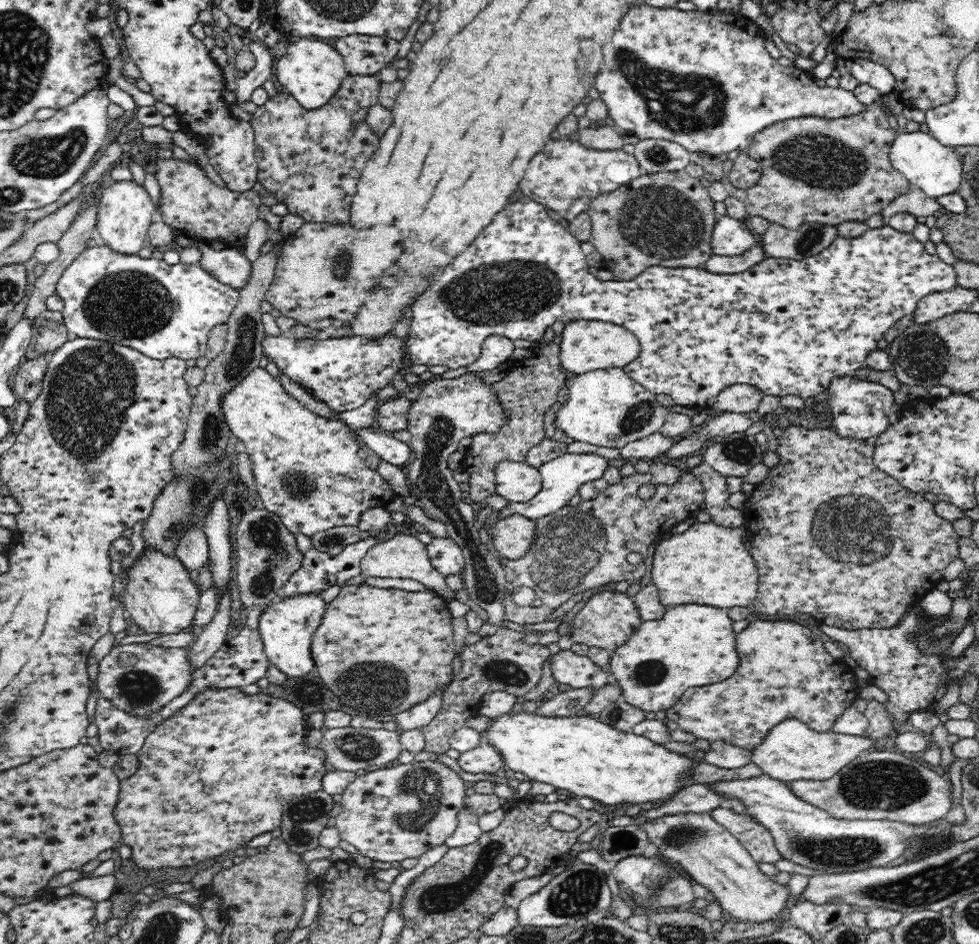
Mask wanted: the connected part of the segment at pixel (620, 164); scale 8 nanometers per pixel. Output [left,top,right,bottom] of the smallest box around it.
[518,136,642,223]

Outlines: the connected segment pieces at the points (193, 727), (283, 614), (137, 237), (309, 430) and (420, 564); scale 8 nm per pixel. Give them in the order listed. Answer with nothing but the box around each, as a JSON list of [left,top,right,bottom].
[[114,688,328,871],[257,592,327,678],[97,181,157,255],[221,369,398,538],[361,534,453,597]]

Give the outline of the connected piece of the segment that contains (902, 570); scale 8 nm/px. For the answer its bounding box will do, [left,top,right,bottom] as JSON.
[742,426,960,630]

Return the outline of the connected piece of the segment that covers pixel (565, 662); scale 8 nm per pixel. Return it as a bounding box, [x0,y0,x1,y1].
[550,649,606,689]

